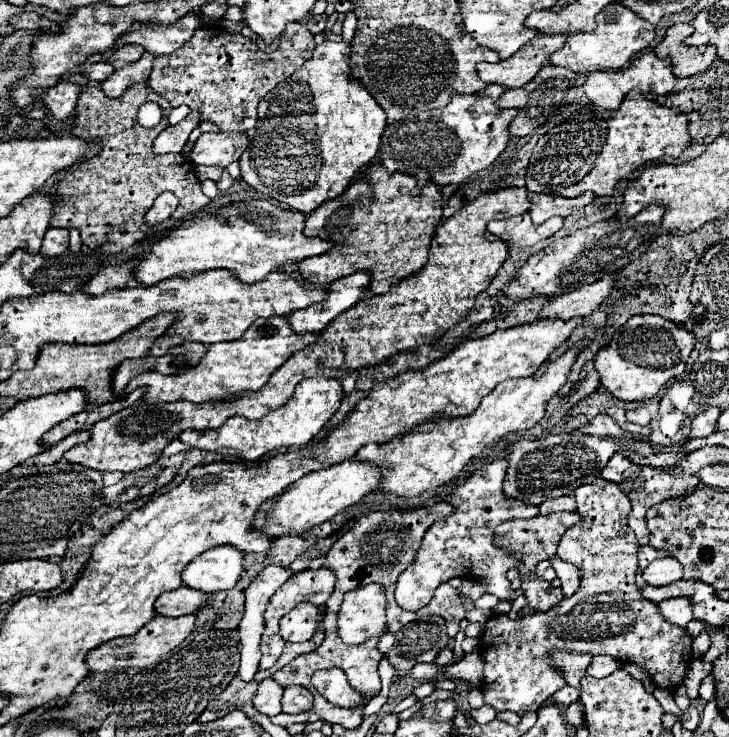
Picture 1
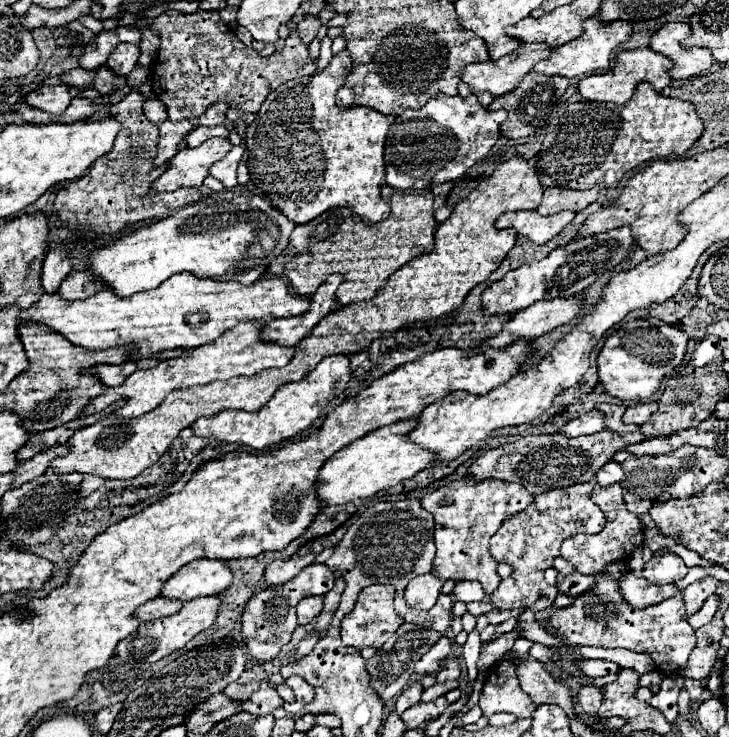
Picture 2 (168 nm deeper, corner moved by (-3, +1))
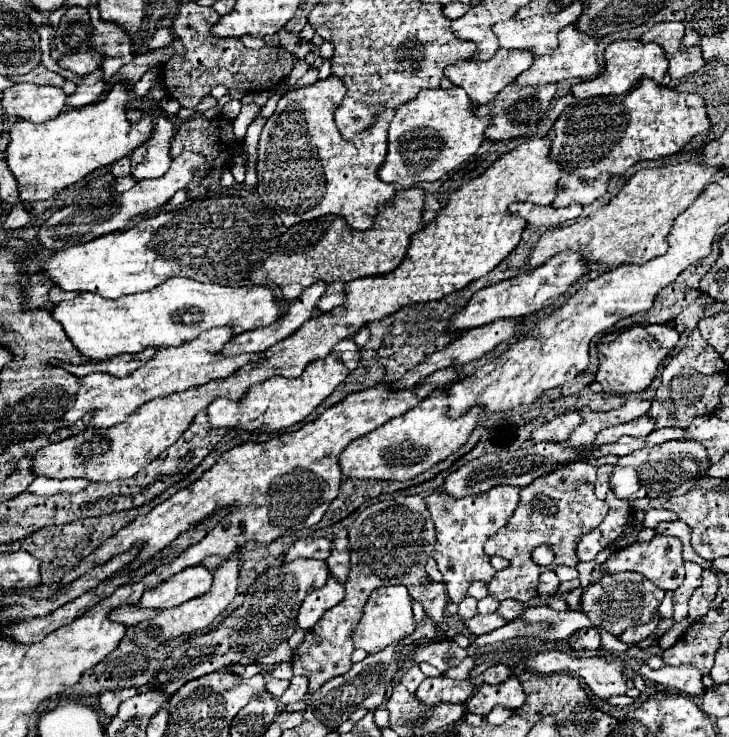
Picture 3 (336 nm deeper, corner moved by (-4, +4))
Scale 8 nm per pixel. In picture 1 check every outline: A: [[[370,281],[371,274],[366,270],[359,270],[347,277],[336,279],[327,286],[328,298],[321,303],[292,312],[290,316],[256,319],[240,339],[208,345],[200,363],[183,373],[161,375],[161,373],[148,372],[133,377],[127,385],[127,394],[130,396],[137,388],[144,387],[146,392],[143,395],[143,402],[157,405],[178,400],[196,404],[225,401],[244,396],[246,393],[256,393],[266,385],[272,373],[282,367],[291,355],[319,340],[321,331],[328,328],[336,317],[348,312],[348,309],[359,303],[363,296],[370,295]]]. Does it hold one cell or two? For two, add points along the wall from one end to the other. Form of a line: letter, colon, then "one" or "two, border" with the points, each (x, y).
A: two, border (287, 316), (287, 321), (296, 332), (310, 331), (319, 334)

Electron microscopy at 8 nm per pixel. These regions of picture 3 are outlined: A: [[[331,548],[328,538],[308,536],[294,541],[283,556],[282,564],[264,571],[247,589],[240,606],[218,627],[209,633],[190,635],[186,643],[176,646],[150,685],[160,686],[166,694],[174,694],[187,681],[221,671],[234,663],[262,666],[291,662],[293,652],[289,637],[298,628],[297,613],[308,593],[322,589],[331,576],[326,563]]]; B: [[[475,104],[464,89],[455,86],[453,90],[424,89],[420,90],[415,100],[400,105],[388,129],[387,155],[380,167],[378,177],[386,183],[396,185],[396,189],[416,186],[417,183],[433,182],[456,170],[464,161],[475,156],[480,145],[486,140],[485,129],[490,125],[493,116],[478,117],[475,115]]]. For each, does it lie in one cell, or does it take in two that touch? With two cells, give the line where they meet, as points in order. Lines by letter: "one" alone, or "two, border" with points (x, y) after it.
A: two, border (325, 560), (303, 557), (282, 563)
B: one

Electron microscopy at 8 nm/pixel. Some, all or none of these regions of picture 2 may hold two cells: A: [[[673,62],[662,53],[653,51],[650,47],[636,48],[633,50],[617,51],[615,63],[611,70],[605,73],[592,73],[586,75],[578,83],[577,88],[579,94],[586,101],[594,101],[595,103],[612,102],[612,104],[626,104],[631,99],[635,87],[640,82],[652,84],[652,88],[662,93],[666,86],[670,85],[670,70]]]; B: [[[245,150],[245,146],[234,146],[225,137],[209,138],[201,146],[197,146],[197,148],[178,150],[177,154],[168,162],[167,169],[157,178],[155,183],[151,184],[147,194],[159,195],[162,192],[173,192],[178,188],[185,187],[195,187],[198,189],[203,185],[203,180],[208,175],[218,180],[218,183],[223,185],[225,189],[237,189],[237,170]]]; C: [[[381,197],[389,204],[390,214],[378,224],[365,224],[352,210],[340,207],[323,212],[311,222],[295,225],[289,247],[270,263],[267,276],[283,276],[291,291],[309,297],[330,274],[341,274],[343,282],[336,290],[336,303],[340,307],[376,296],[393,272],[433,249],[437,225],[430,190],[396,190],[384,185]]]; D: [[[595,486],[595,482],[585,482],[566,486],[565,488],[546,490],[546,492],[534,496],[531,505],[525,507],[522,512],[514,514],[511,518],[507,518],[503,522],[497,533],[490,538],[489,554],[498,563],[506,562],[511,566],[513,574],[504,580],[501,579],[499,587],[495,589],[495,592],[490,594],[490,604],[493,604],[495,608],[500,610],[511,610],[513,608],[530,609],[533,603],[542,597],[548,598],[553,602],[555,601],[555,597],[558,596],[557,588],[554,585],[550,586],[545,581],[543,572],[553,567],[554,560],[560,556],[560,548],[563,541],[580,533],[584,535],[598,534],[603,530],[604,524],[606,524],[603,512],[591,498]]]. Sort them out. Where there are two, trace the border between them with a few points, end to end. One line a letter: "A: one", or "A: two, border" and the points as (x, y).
A: one
B: two, border (232, 145), (230, 150), (208, 169), (209, 174)
C: one
D: one

